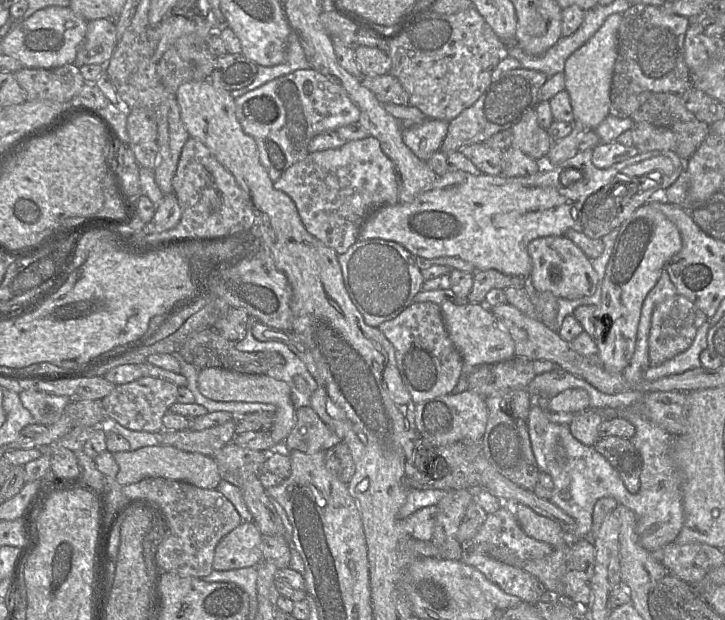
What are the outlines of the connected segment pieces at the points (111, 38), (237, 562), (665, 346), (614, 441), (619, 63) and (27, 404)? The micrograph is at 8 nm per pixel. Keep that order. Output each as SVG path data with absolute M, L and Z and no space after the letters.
M111 18L89 21L74 64L81 67L107 63L117 45L116 33L116 21Z
M253 521L241 523L218 542L213 570L257 567L262 561L261 539L262 534Z
M678 293L657 305L652 313L648 338L651 364L660 365L687 350L696 336L697 329L707 320L707 315L700 308Z
M609 436L600 438L594 448L618 472L627 490L637 493L640 489L642 459L634 445L628 439Z
M631 5L618 28L618 54L610 91L610 115L631 117L653 94L682 95L691 86L684 60L684 40L693 19L671 13L662 6Z
M27 388L19 393L23 406L31 413L34 423L49 426L54 424L62 416L66 406L71 403L67 396L59 396Z

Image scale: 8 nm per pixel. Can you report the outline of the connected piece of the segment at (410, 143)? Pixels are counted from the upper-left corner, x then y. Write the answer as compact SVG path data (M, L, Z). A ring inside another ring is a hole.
M426 119L423 123L403 130L403 141L421 160L428 161L440 150L448 133L449 122Z

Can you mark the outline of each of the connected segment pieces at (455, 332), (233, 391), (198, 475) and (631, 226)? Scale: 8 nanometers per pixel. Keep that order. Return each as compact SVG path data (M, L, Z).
M444 301L440 309L449 337L466 367L475 368L483 364L494 364L516 356L515 343L511 335L501 326L489 307L477 303L458 305Z
M221 367L204 368L198 374L198 389L203 396L214 401L269 403L275 405L275 419L269 433L276 446L282 447L283 442L295 425L296 409L291 400L290 387L284 381L276 380L266 374L243 374Z
M169 445L146 446L134 451L112 454L119 466L115 479L122 486L139 482L144 478L165 478L183 481L203 489L216 489L222 480L212 457L200 453L185 452Z
M646 203L640 206L621 225L602 283L601 301L595 317L604 318L607 336L594 339L603 367L614 373L623 373L636 345L637 330L643 302L656 285L666 262L682 248L682 237L660 210Z

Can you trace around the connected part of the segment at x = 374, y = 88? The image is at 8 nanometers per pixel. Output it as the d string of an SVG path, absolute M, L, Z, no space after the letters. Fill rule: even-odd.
M392 74L363 75L363 86L372 91L379 102L408 106L410 98L400 81Z

